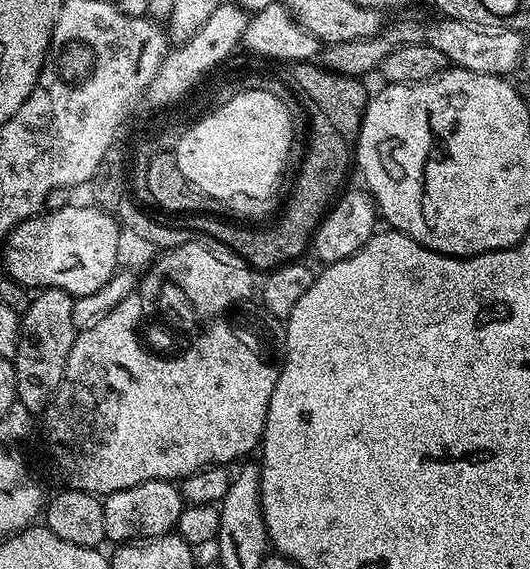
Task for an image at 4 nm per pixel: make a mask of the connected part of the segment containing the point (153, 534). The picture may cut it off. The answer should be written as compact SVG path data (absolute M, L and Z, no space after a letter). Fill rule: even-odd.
M165 479L145 481L129 489L114 491L103 499L107 539L113 541L112 544L122 545L172 534L178 528L184 506L182 490Z

